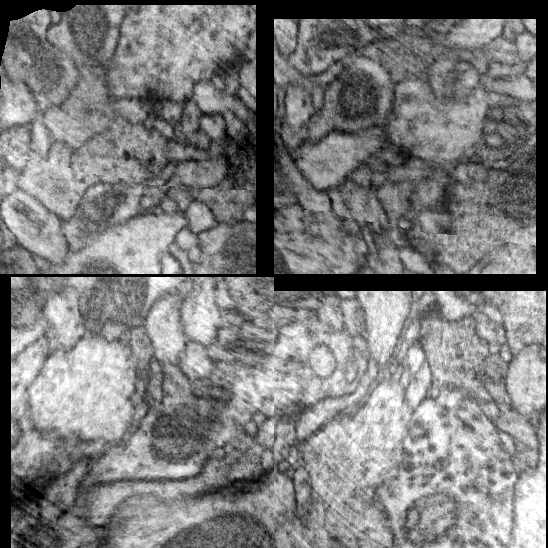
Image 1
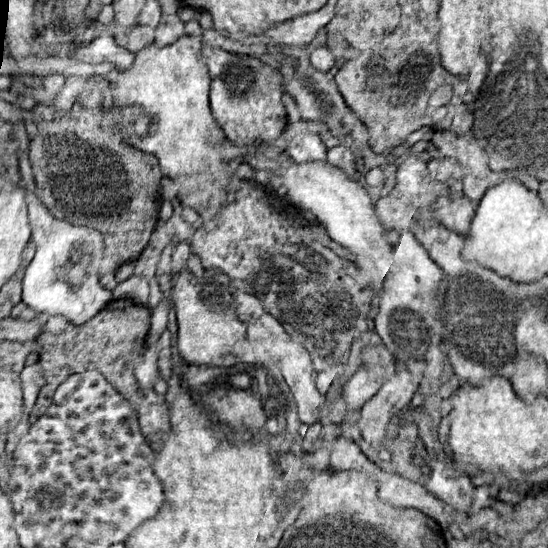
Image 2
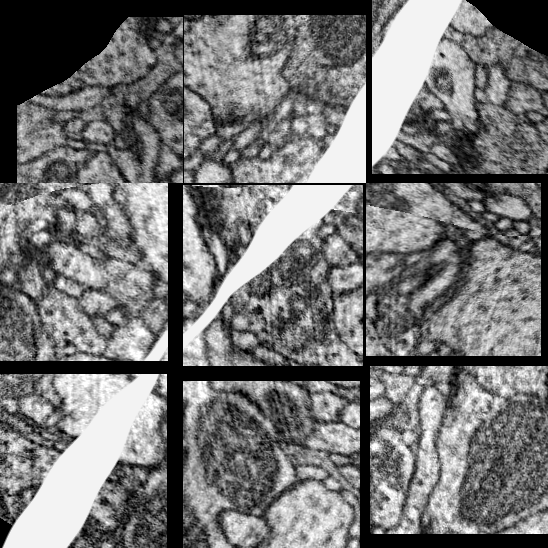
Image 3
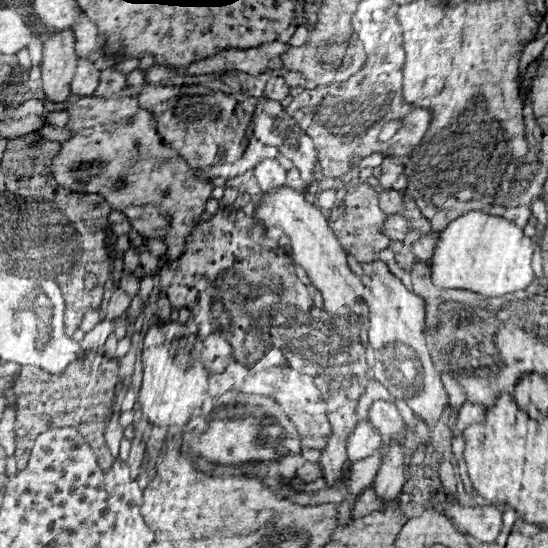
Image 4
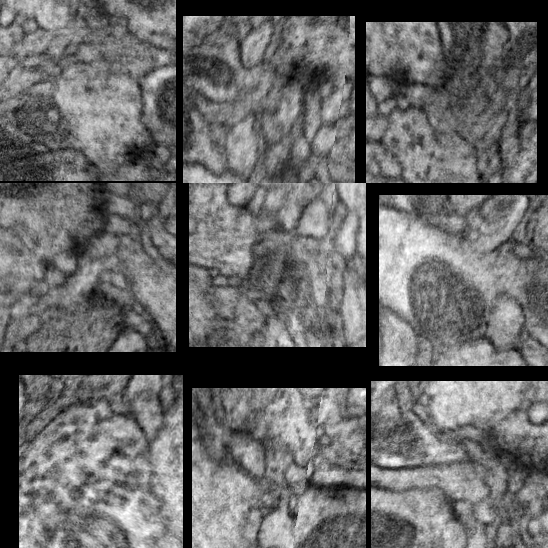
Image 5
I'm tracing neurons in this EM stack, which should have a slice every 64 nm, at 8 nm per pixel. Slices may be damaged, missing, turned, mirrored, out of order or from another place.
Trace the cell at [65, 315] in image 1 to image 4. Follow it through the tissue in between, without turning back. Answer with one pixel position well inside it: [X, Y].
[534, 395]

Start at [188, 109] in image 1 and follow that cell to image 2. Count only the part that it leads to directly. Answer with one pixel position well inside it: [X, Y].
[400, 214]

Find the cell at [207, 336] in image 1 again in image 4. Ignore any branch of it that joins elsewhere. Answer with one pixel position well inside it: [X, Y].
[384, 415]

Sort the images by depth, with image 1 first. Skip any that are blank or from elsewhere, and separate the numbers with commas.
1, 5, 3, 2, 4

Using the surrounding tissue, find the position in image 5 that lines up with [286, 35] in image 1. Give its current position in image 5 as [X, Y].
[253, 48]

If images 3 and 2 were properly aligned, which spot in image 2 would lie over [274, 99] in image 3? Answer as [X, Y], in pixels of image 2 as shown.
[176, 169]

